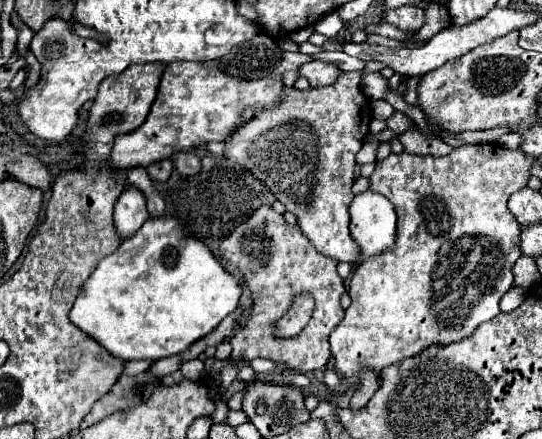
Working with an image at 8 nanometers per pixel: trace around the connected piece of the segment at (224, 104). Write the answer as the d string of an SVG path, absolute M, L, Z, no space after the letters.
M214 60L210 62L172 62L166 66L158 96L146 122L124 136L116 136L108 166L116 170L130 170L136 166L150 166L152 162L168 158L172 152L192 150L194 146L226 140L238 126L246 106L262 110L274 106L282 98L282 80L274 74L260 80L240 80L218 70Z

